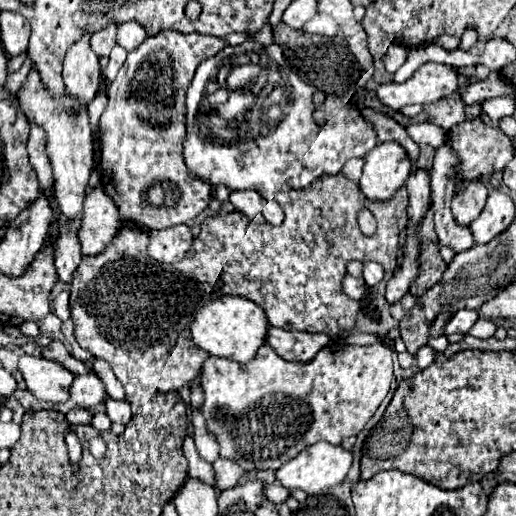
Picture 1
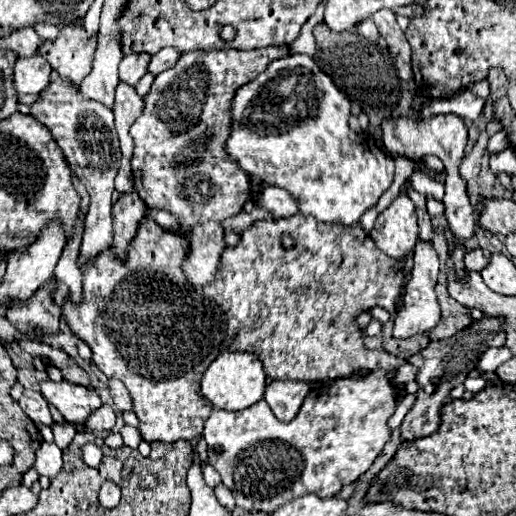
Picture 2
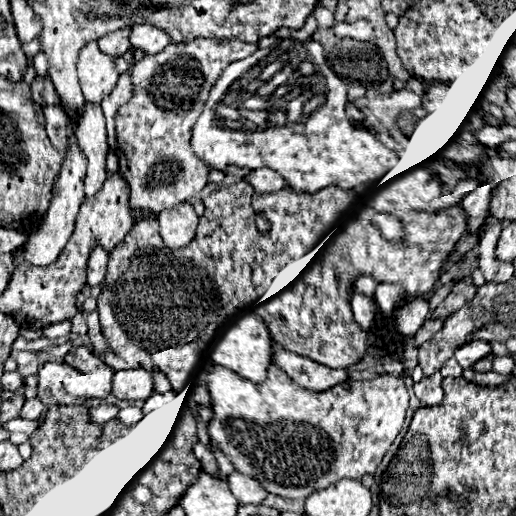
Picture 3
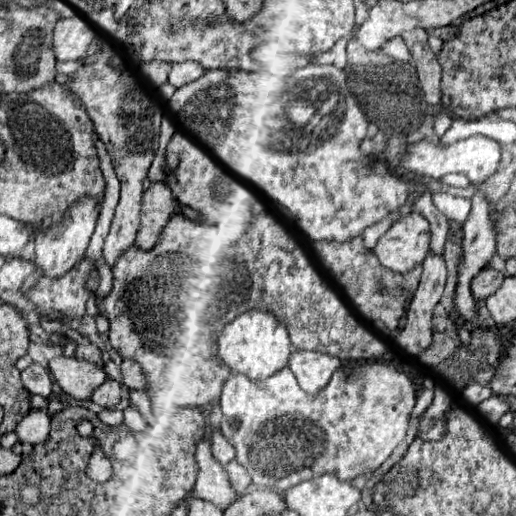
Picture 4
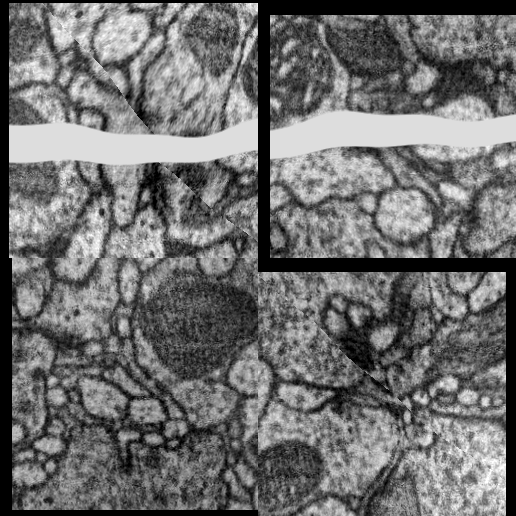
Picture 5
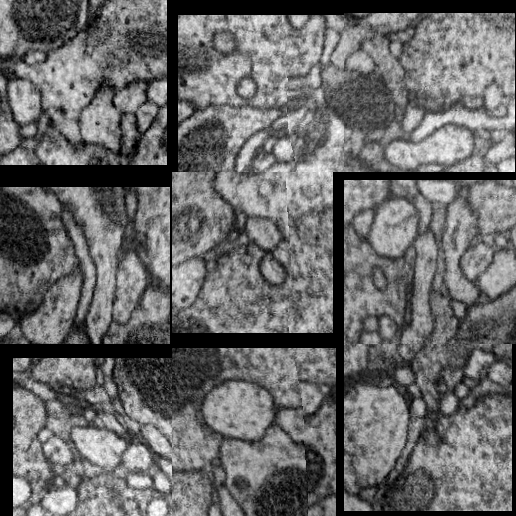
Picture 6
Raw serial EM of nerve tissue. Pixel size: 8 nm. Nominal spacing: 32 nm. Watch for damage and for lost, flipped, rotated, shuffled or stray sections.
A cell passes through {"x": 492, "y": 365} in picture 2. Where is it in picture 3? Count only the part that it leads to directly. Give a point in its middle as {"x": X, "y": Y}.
{"x": 468, "y": 355}

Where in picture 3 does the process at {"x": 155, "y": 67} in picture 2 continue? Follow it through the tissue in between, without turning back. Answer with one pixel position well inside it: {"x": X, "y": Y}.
{"x": 148, "y": 39}

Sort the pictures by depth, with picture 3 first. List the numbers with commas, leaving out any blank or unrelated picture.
3, 5, 1, 6, 4, 2

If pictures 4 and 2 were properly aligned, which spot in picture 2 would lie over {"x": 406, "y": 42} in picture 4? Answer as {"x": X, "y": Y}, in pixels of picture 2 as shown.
{"x": 372, "y": 20}

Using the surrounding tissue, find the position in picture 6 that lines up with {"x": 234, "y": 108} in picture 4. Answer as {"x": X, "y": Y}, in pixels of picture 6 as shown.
{"x": 226, "y": 140}

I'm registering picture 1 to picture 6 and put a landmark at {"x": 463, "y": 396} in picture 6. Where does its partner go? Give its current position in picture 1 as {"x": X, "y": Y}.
{"x": 444, "y": 349}

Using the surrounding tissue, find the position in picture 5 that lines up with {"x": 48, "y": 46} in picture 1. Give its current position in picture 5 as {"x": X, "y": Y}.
{"x": 70, "y": 23}

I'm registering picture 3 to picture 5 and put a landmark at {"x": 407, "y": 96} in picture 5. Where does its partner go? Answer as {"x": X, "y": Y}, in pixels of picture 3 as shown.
{"x": 403, "y": 109}

